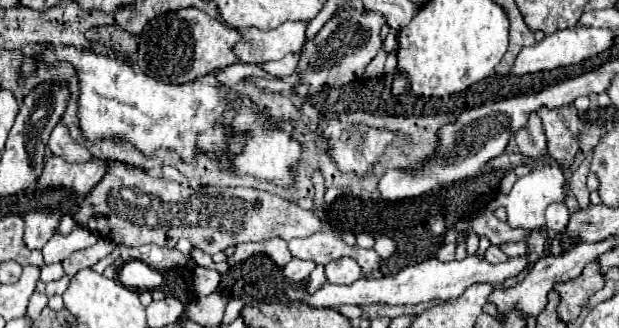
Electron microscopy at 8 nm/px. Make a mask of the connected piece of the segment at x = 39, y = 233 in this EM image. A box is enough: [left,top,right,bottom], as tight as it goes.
[24,211,60,249]

